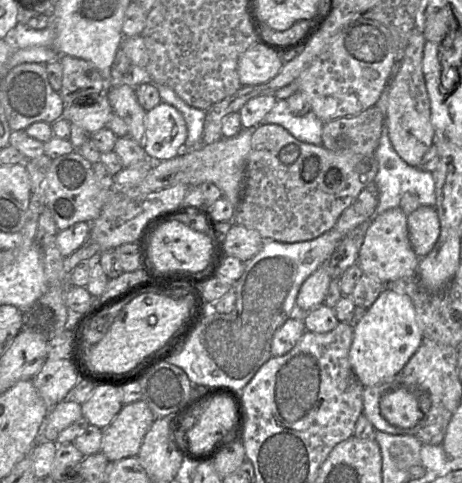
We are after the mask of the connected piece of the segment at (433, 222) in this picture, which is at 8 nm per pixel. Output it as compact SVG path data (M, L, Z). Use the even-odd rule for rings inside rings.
M421 206L408 215L408 232L412 248L419 258L429 254L438 241L441 224L437 209Z

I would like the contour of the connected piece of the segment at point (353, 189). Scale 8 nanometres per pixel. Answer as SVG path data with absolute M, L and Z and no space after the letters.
M259 124L252 133L241 199L233 222L256 230L264 240L309 241L334 228L341 214L378 172L375 156L334 152L297 140L276 124Z

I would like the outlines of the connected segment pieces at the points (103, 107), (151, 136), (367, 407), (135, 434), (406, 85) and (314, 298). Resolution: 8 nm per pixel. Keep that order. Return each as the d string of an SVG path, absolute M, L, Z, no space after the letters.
M105 94L98 95L92 105L65 105L64 118L69 123L76 123L92 133L106 127L113 112L112 106Z
M160 102L146 112L142 147L153 162L176 157L184 150L186 138L186 122L174 106Z
M390 380L385 383L378 383L373 386L364 387L363 390L363 410L362 414L371 422L374 428L378 431L386 432L389 434L405 434L412 435L420 428L417 424L413 428L400 428L391 425L387 422L380 412L380 399L383 394L389 390L396 389L403 386L396 380Z
M144 400L124 404L111 423L102 428L100 452L109 461L136 457L154 421L155 415Z
M415 27L404 51L403 59L397 63L397 72L390 80L386 120L389 139L397 154L410 166L419 168L423 156L434 144L434 127L431 123L431 106L423 74L423 52L425 39Z
M323 265L303 282L296 299L296 305L302 313L323 304L331 280L327 265Z

